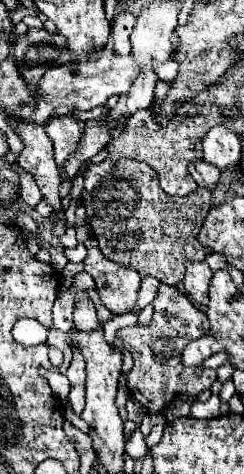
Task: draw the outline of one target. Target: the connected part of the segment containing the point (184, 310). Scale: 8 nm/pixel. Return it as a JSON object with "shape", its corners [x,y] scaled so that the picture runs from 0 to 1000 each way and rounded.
{"shape":[[[656,599],[648,620],[623,633],[623,646],[631,646],[631,667],[607,688],[557,684],[541,692],[492,692],[475,700],[500,730],[549,755],[549,772],[516,793],[516,814],[533,823],[533,835],[615,873],[664,869],[672,852],[689,852],[730,831],[811,835],[828,823],[861,819],[861,810],[885,802],[885,781],[844,781],[828,772],[762,776],[738,759],[762,728],[795,713],[844,705],[852,667],[828,654],[811,654],[762,629],[762,620],[746,620],[721,603],[689,599]]]}

